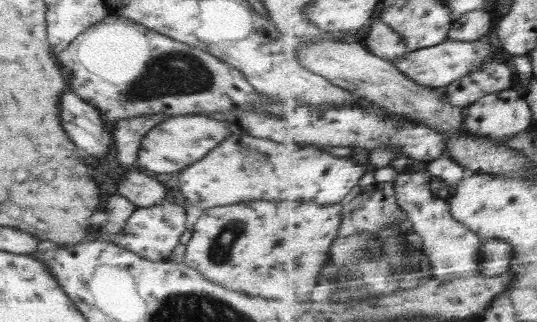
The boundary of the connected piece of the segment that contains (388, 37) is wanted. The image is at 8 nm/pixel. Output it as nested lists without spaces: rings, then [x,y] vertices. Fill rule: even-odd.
[[[381,17],[374,18],[371,26],[370,35],[366,40],[366,47],[373,53],[379,54],[379,57],[399,61],[411,52],[409,46],[407,46],[405,36],[395,31]]]

